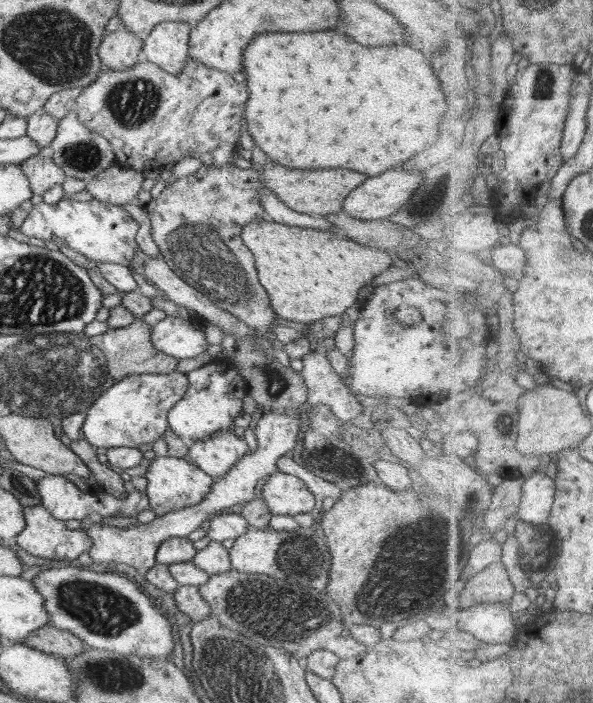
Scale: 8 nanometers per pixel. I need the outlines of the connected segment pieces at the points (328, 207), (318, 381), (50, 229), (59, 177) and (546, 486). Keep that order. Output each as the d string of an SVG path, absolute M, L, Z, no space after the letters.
M265 164L263 168L264 186L268 187L288 208L312 216L338 213L343 208L344 199L358 188L369 176L352 170L300 170L288 169L280 164Z
M308 351L301 360L303 369L300 375L308 389L308 403L330 406L332 414L344 422L356 418L364 410L364 405L350 393L350 388L334 371L326 353Z
M64 197L55 204L41 201L32 205L22 225L18 228L28 238L50 241L52 237L60 238L72 250L80 252L96 263L114 263L130 266L136 250L139 248L135 236L138 223L121 205L91 201L76 201Z
M39 155L31 156L20 165L28 177L31 191L35 195L42 195L55 184L63 184L67 179L64 170L51 158Z
M548 472L528 475L518 519L548 525L558 496L558 482Z

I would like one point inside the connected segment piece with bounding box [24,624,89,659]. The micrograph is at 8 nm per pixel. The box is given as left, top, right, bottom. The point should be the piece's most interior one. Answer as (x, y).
(48, 639)

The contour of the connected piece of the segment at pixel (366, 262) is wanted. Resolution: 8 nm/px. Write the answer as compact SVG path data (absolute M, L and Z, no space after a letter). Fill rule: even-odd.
M269 219L248 223L242 231L244 246L254 255L260 284L269 294L271 308L283 319L304 322L307 325L322 318L342 316L346 309L357 306L359 290L375 281L382 270L392 264L388 252L356 243L341 233L324 229L283 225Z

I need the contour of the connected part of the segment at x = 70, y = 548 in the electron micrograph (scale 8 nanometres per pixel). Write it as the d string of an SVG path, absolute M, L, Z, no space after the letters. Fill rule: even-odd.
M44 506L24 507L23 514L25 527L14 538L14 543L18 543L26 552L40 558L70 561L78 558L83 552L89 552L93 542L83 529L68 529L64 521L54 518Z

